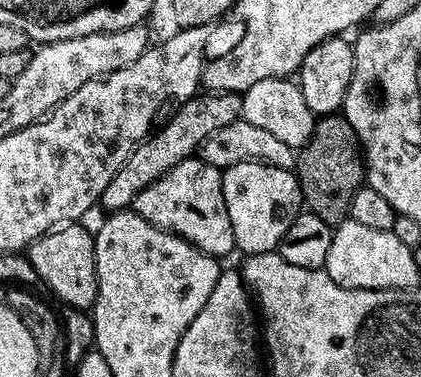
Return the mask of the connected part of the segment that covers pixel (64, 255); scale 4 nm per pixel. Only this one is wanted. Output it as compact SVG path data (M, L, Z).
M63 224L43 238L37 238L28 247L30 263L36 268L39 279L54 289L54 294L62 302L67 302L67 307L75 310L89 311L98 298L98 273L96 272L96 256L94 255L94 234L86 231L82 224Z

